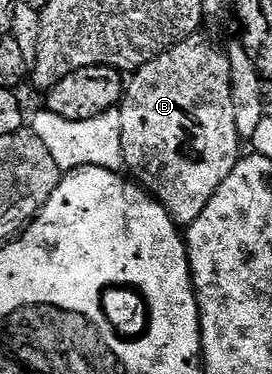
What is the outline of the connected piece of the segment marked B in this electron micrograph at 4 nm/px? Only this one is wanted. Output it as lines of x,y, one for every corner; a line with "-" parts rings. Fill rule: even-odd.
195,34
133,73
122,93
120,142
125,171
161,202
174,223
188,226
196,222
204,214
204,206
208,206
212,194
220,190
220,182
232,174
240,159
227,53
209,44
202,34

